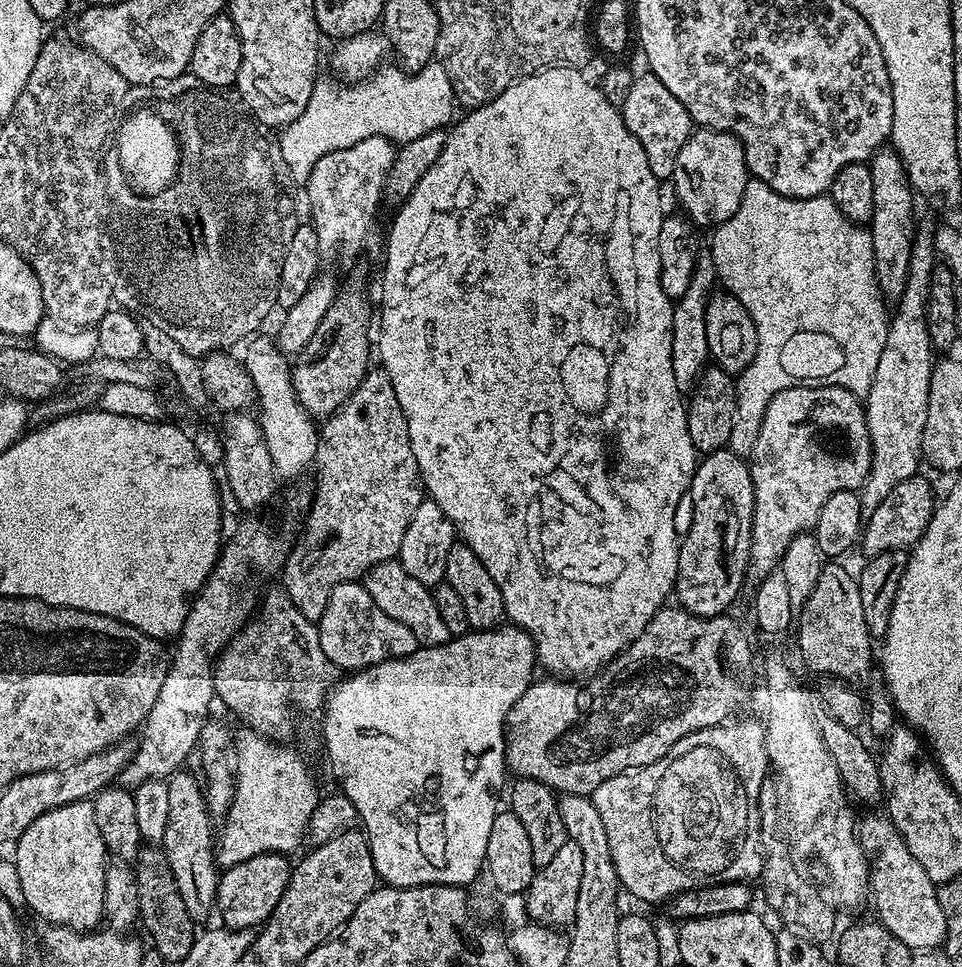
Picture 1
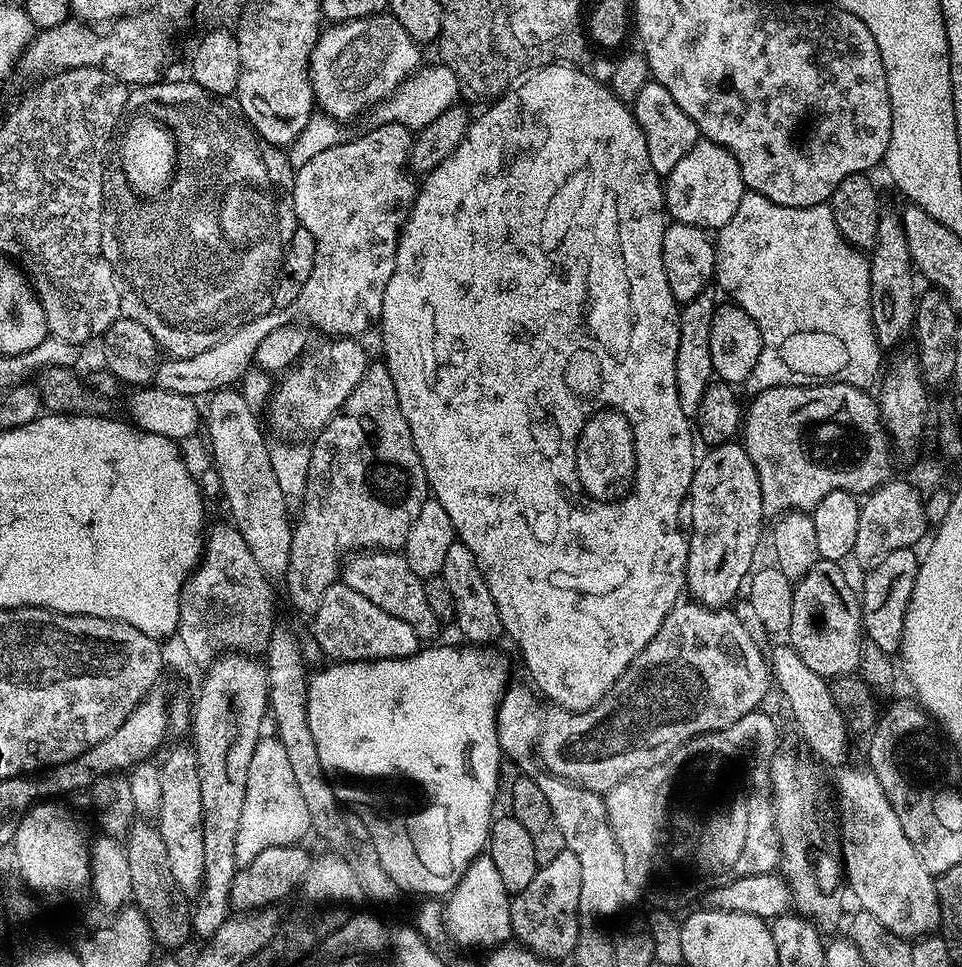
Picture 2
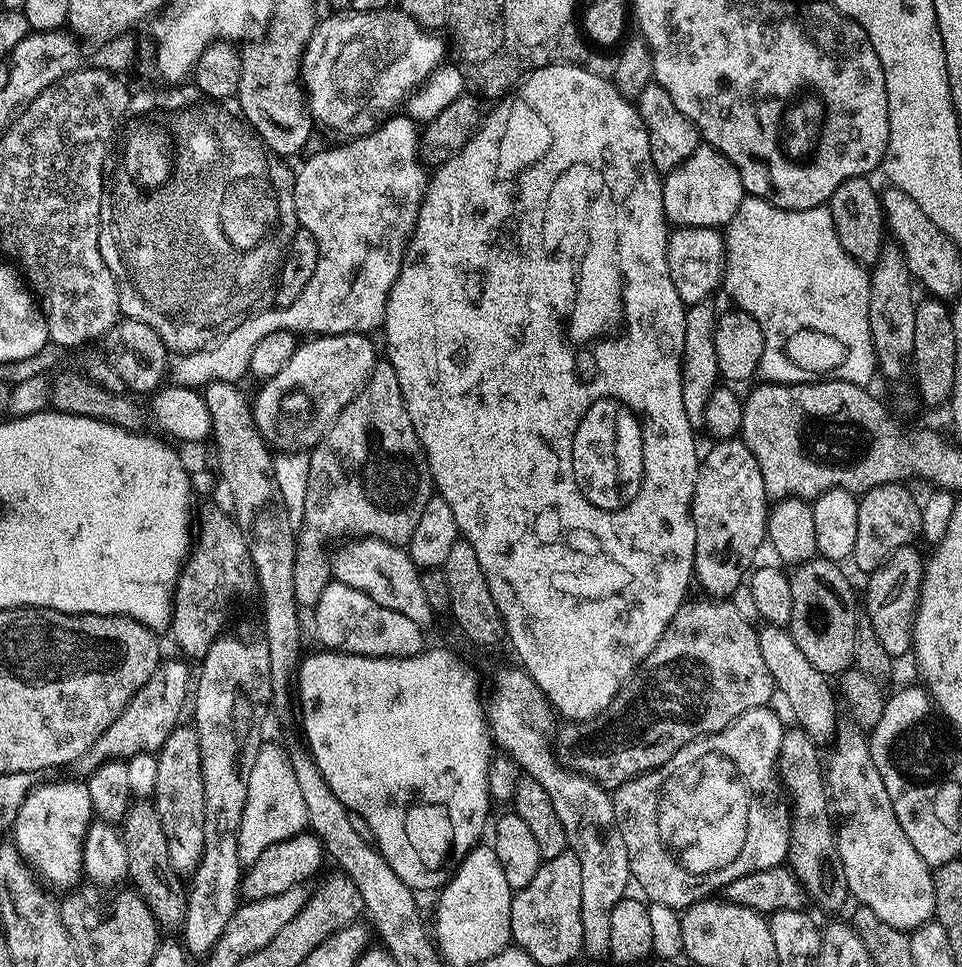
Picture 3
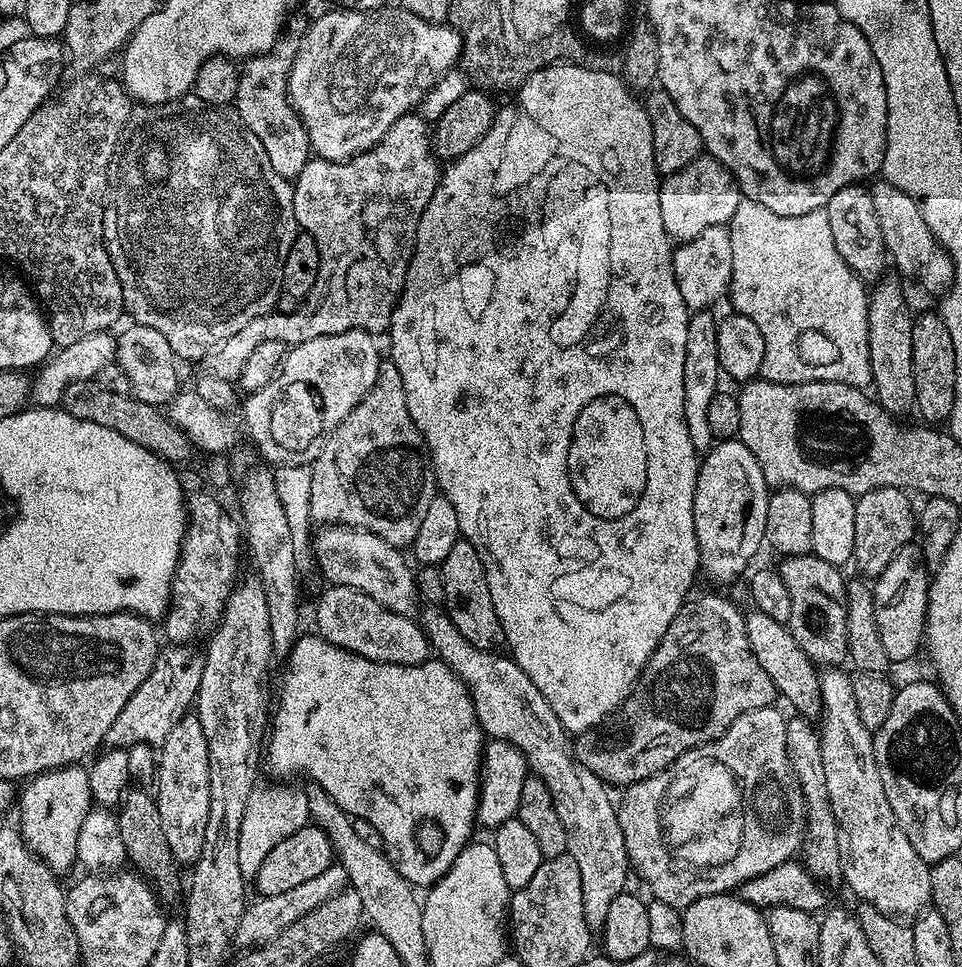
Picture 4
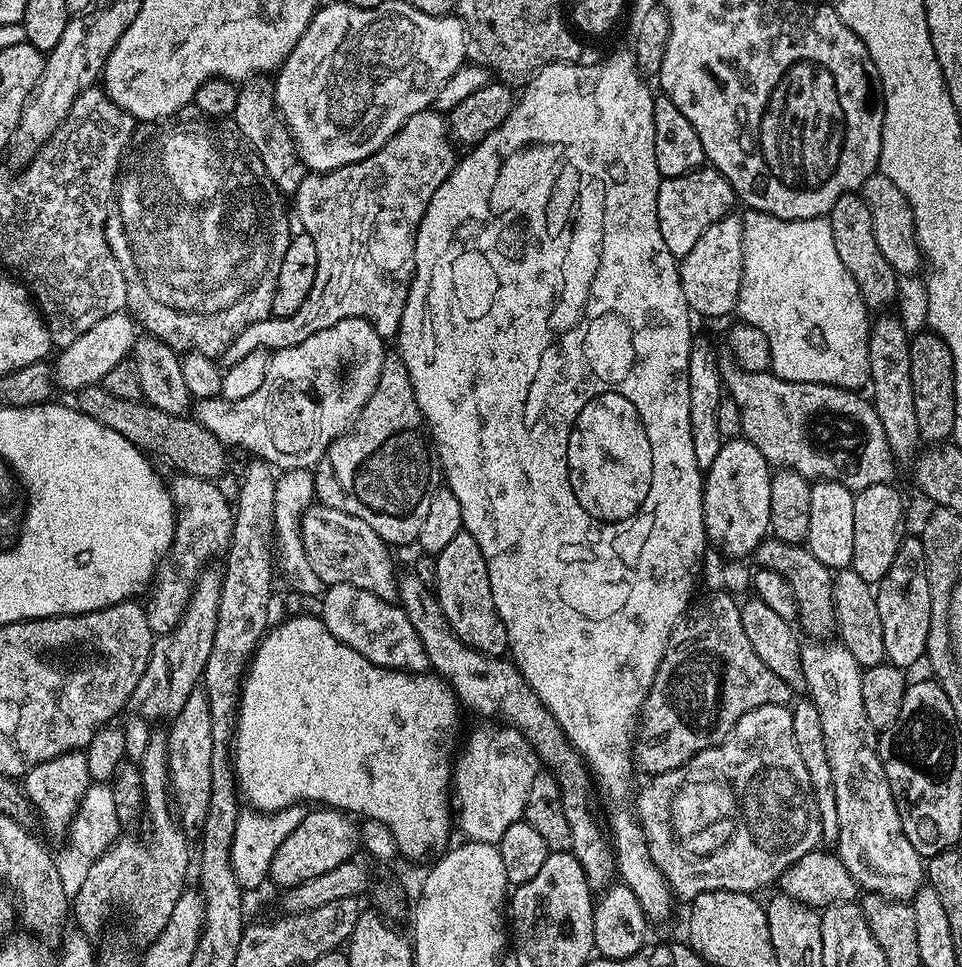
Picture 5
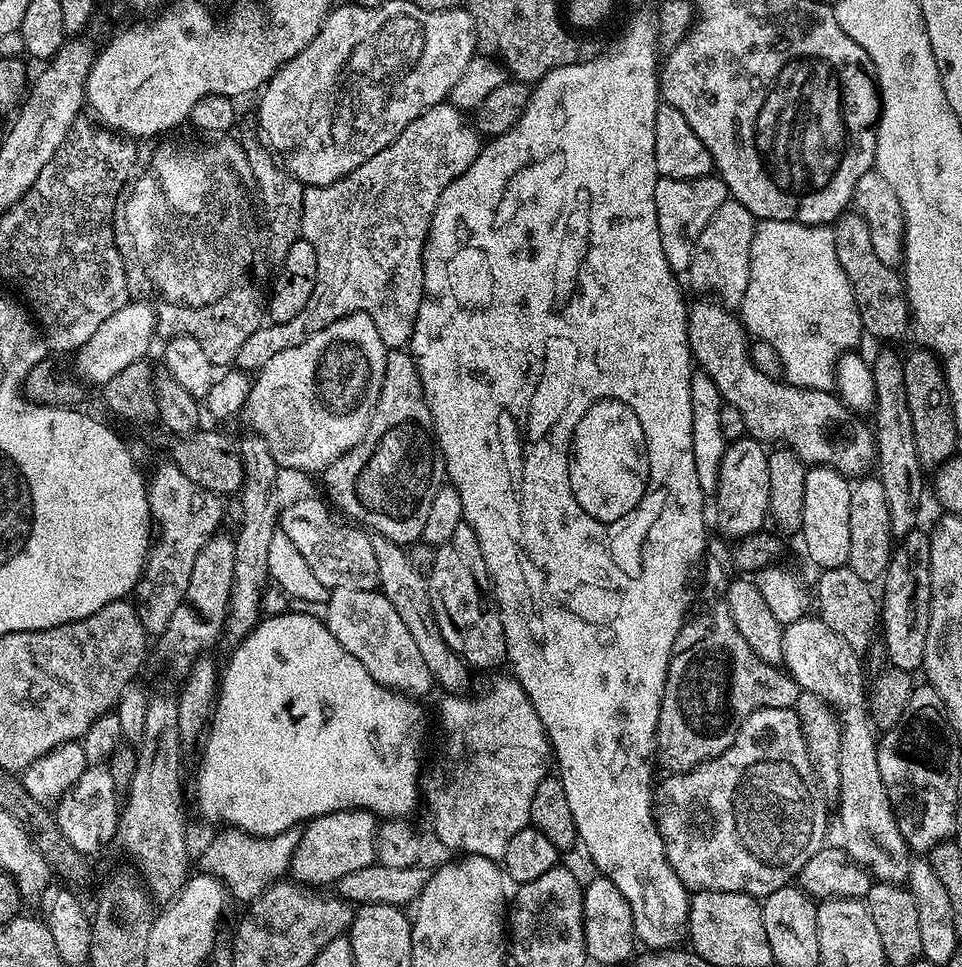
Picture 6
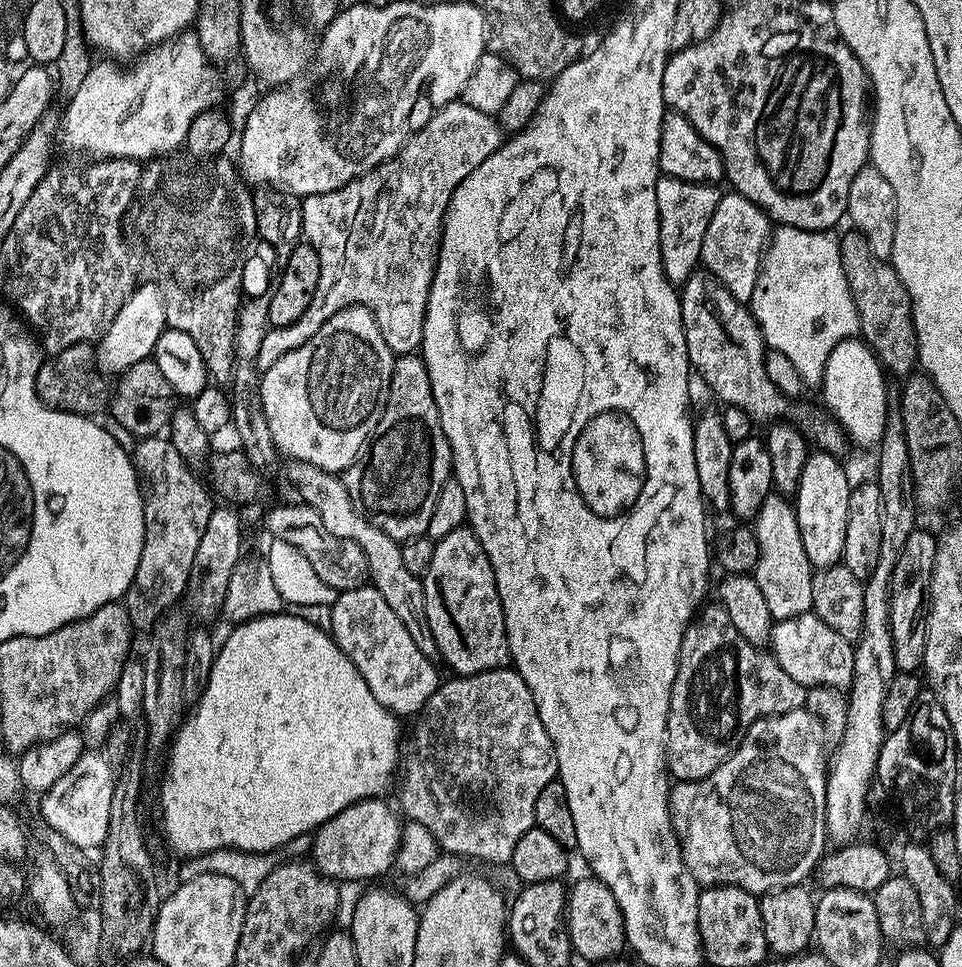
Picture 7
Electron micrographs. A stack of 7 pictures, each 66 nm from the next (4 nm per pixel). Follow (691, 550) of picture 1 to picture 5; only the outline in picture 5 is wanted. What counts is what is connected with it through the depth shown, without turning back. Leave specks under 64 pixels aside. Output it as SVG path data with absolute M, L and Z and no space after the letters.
M743 436L736 437L724 442L719 448L719 452L714 463L704 474L704 492L703 492L703 524L707 532L709 543L715 546L731 559L743 559L749 557L761 541L763 541L770 532L770 482L771 465L768 465L766 458L756 446Z

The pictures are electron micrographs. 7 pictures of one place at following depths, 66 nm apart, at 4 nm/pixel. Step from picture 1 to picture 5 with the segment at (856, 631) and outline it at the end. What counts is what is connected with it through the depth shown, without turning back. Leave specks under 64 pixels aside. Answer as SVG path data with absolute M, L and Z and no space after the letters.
M765 538L757 546L754 559L755 567L760 570L777 572L794 590L794 598L798 602L798 628L808 638L828 638L837 631L832 584L833 569L822 566L814 554L804 544L787 544L775 538Z

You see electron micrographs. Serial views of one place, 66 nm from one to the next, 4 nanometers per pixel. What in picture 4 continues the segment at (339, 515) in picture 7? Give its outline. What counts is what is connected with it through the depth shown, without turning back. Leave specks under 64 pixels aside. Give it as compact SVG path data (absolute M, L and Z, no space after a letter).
M428 606L423 610L418 623L424 630L424 637L438 659L467 686L476 721L485 737L509 740L526 758L531 775L542 778L542 782L550 786L554 810L558 810L558 818L562 818L562 826L566 826L567 853L578 862L586 922L592 930L603 929L610 902L625 892L628 872L630 876L618 808L608 797L609 789L576 759L573 741L558 714L554 714L550 702L542 698L542 690L526 678L511 655L500 656L499 651L483 652L466 642L443 607Z

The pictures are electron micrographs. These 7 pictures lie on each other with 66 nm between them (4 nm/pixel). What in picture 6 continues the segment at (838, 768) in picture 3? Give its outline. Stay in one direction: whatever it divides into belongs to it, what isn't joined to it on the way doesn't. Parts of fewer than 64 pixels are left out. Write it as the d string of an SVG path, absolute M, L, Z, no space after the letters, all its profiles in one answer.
M805 618L787 625L783 638L783 667L801 690L818 694L830 707L835 708L840 717L840 828L844 831L842 847L862 867L868 869L877 881L898 884L908 879L910 849L902 838L900 827L896 825L896 813L888 797L882 774L878 770L878 732L874 727L866 707L866 680L864 668L860 665L861 653L850 648L841 633L835 633L819 618Z

